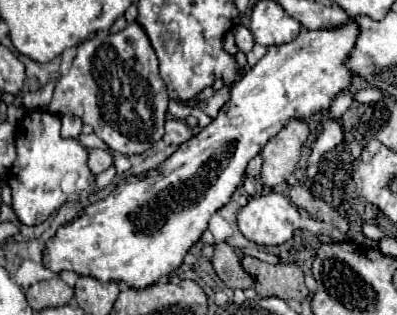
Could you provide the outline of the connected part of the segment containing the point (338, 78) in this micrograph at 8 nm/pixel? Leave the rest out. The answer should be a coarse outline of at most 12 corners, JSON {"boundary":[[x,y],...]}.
{"boundary":[[357,25],[301,29],[159,169],[43,265],[147,287],[175,271],[289,119],[351,85]]}

